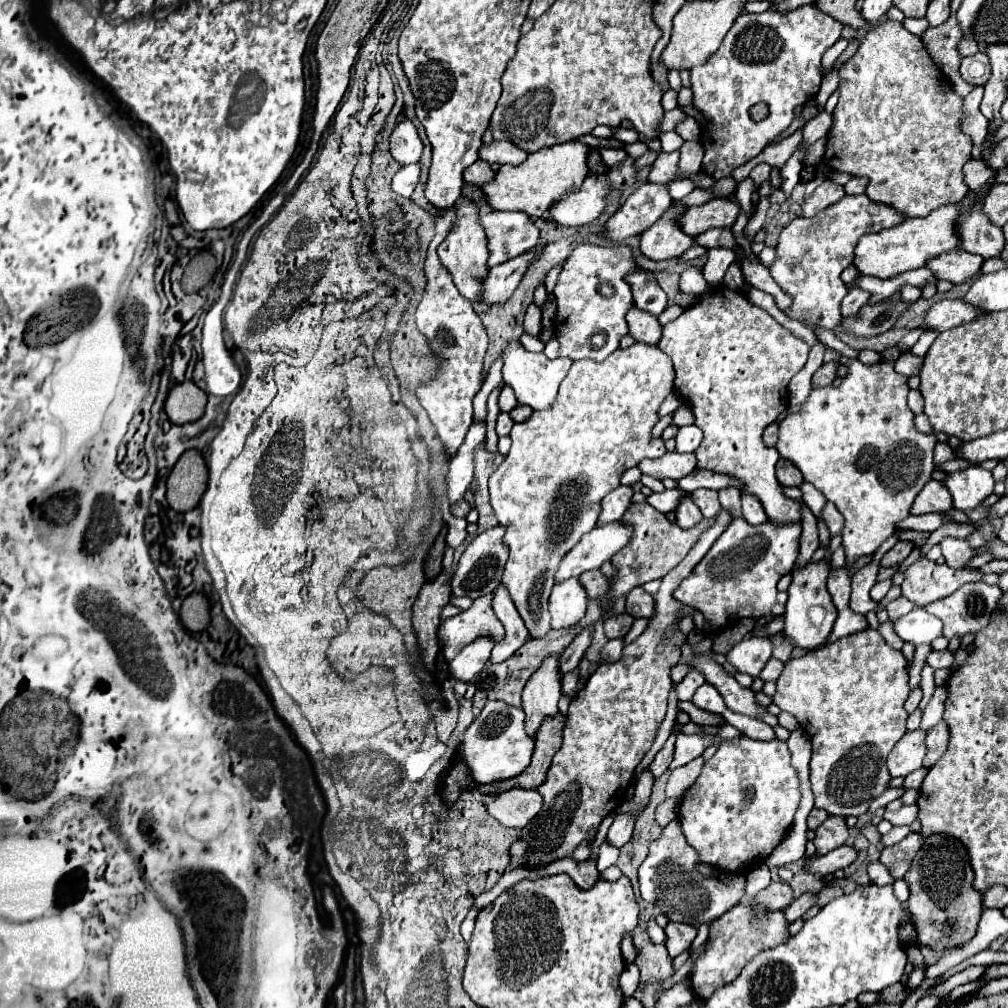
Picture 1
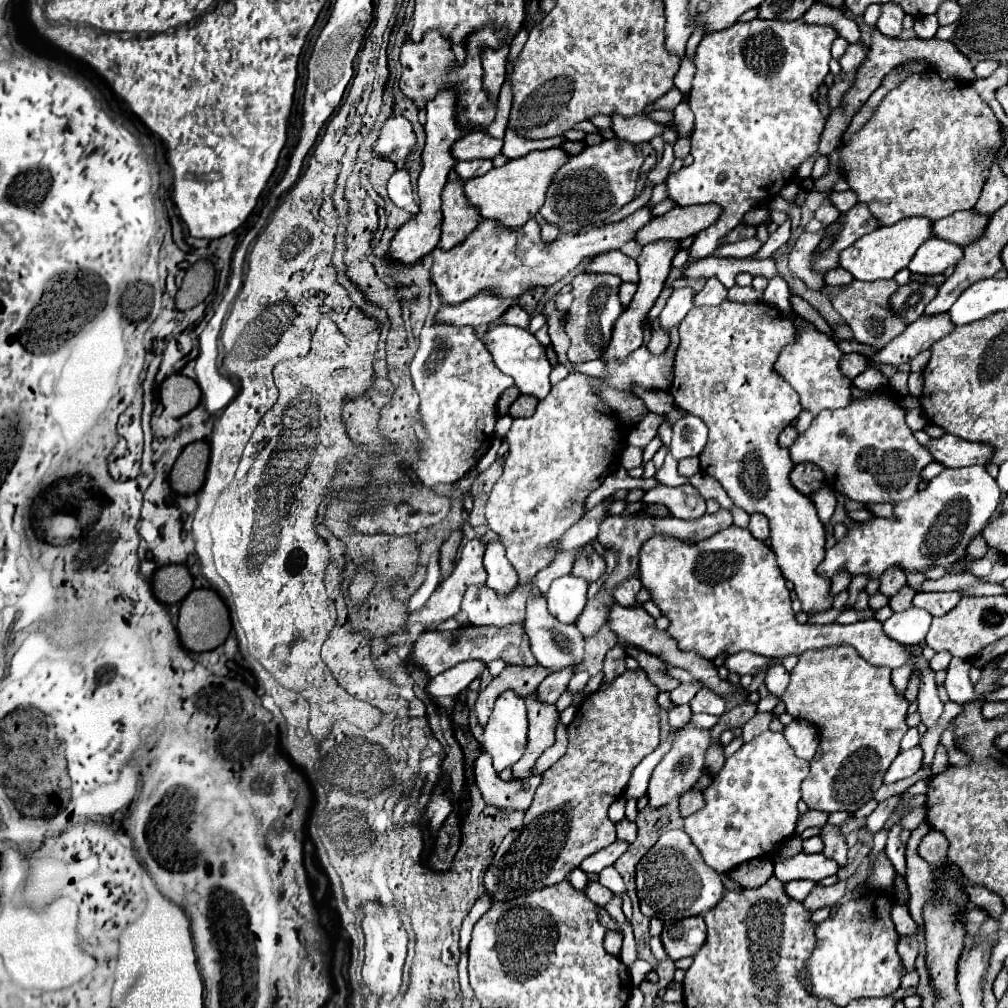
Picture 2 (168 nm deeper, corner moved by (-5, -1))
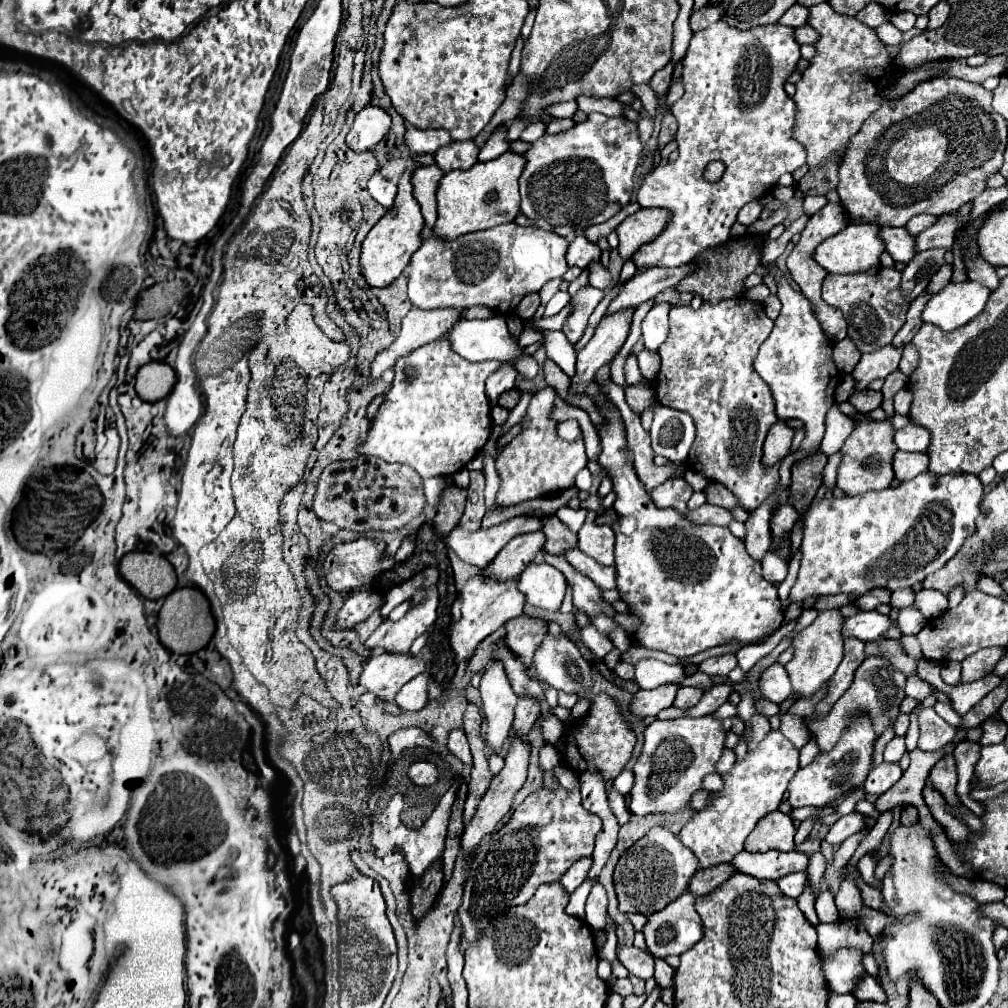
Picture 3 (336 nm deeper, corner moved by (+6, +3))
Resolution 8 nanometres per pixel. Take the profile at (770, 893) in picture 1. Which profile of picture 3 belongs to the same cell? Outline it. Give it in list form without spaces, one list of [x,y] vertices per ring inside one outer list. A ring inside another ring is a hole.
[[[796,872],[796,874],[788,874],[784,878],[778,880],[780,890],[788,896],[788,898],[798,898],[804,890],[806,884],[806,872]]]

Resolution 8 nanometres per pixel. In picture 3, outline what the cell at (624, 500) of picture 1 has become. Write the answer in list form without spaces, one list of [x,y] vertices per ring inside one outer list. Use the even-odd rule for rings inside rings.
[[[532,532],[532,534],[520,534],[516,540],[510,540],[504,546],[504,552],[498,552],[496,560],[488,564],[488,568],[480,570],[484,578],[496,578],[500,582],[518,578],[520,572],[534,560],[534,554],[538,554],[544,548],[544,534]]]

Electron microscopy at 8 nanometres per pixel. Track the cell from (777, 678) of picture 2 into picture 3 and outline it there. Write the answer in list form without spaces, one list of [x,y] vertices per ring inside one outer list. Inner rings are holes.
[[[776,662],[762,672],[760,690],[762,690],[762,696],[774,704],[782,704],[792,696],[792,684],[782,664]]]

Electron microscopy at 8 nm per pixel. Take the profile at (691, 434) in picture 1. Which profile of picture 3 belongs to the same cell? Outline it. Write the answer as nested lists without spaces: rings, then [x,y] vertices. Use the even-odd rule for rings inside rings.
[[[658,404],[654,412],[654,422],[650,428],[652,450],[672,462],[682,462],[688,458],[690,446],[694,442],[694,422],[686,412]]]

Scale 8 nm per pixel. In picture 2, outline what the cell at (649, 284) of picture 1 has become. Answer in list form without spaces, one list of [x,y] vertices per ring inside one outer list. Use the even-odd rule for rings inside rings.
[[[619,250],[603,252],[593,258],[593,262],[587,266],[587,272],[609,272],[621,276],[623,282],[639,282],[639,272],[637,272],[637,262]]]

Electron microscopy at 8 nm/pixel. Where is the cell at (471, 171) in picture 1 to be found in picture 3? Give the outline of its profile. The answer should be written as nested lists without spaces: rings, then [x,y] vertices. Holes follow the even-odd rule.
[[[472,140],[452,142],[444,148],[438,148],[434,154],[434,160],[442,168],[442,172],[468,170],[478,162],[478,152],[480,148]]]

